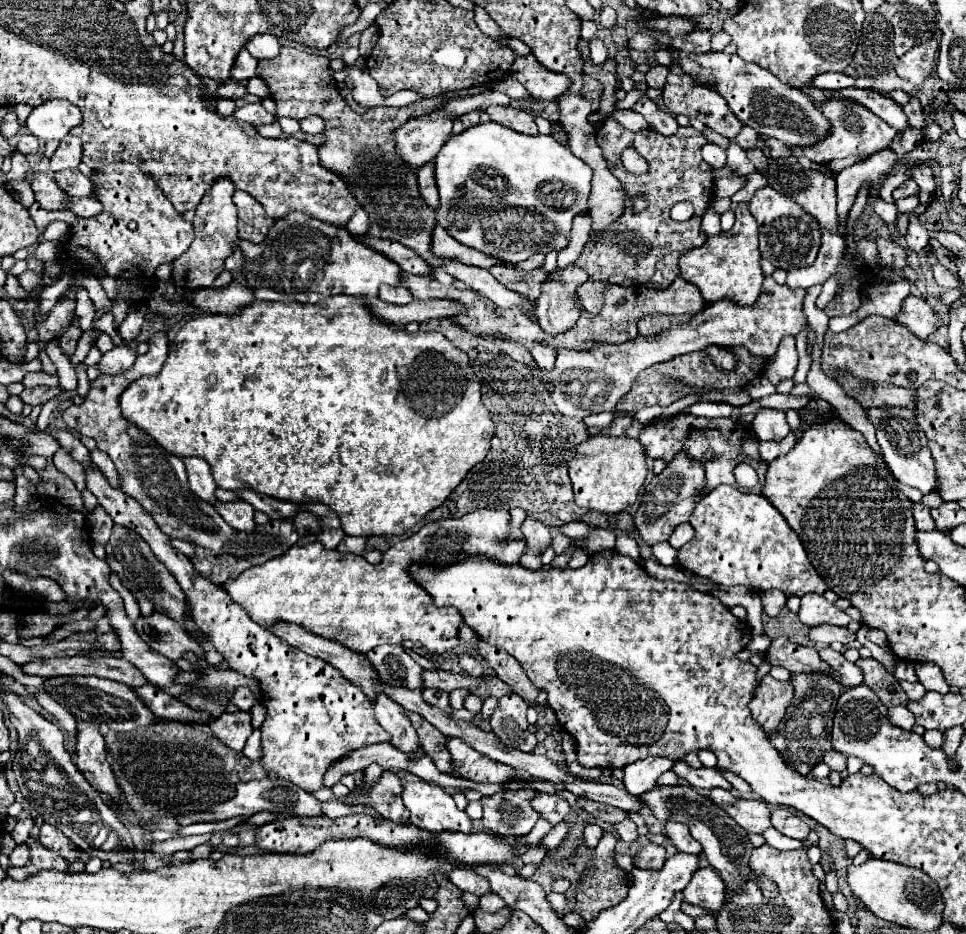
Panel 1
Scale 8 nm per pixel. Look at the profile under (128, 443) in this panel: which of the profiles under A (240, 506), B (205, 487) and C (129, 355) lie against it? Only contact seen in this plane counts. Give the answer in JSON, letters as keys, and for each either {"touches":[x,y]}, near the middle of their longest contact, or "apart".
{"A":{"touches":[223,518]},"B":{"touches":[189,485]},"C":{"touches":[122,371]}}

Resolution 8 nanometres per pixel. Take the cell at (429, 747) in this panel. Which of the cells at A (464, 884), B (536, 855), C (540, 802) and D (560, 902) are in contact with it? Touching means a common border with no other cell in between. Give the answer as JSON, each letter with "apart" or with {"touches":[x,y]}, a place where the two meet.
{"A":"apart","B":"apart","C":"apart","D":"apart"}

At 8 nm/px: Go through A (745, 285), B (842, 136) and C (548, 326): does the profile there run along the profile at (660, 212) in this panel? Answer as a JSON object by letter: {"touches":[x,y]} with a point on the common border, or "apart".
{"A":{"touches":[685,253]},"B":"apart","C":{"touches":[581,284]}}

